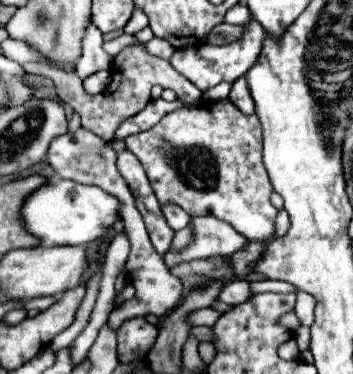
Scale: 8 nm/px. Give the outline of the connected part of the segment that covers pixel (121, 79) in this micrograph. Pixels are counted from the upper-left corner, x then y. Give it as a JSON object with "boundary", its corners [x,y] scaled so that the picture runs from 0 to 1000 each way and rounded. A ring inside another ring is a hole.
{"boundary":[[[363,123],[323,155],[323,187],[317,187],[312,230],[278,257],[258,257],[235,238],[235,217],[221,209],[215,193],[181,193],[170,182],[130,171],[125,203],[142,203],[153,214],[170,267],[198,278],[232,310],[232,337],[244,348],[266,353],[272,364],[283,364],[300,380],[317,374],[329,342],[351,321],[385,310],[425,273],[425,241],[442,225],[453,225],[459,235],[493,241],[504,267],[516,267],[521,278],[555,278],[561,267],[572,267],[572,246],[538,214],[527,214],[516,198],[504,198],[476,160],[419,144],[408,134],[408,123]]]}

